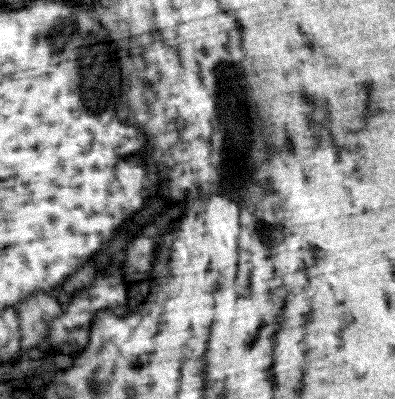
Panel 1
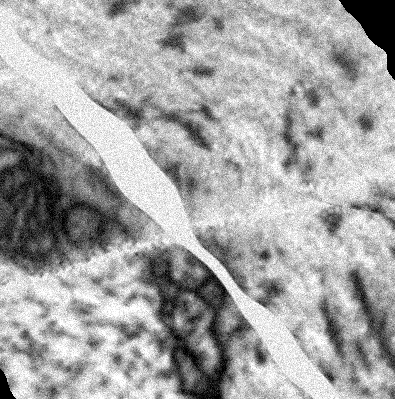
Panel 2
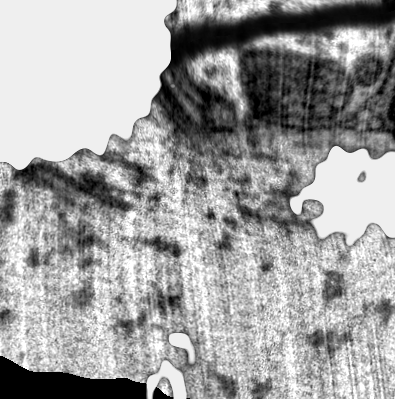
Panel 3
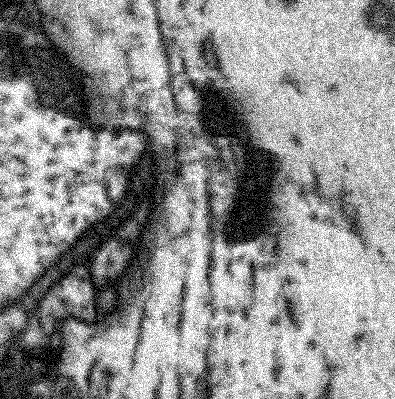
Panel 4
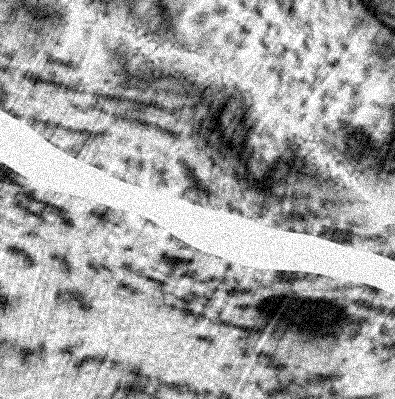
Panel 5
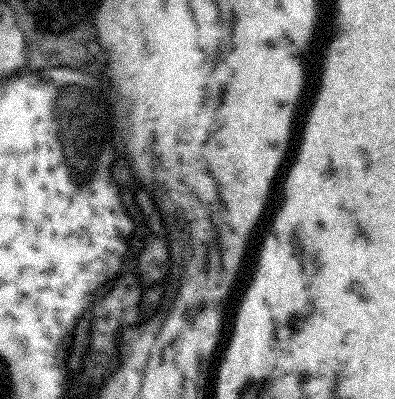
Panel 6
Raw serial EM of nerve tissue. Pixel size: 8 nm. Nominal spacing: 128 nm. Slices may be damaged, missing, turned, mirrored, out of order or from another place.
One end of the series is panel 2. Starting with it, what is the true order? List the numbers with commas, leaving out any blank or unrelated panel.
2, 6, 3, 4, 1, 5

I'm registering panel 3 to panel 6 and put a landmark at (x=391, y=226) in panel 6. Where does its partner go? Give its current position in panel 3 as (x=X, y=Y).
(x=43, y=330)

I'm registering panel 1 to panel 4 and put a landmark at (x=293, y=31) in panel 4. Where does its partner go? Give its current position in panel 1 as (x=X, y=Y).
(x=327, y=12)

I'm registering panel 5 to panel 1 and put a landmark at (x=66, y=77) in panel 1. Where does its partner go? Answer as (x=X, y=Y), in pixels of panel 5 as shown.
(x=313, y=118)

